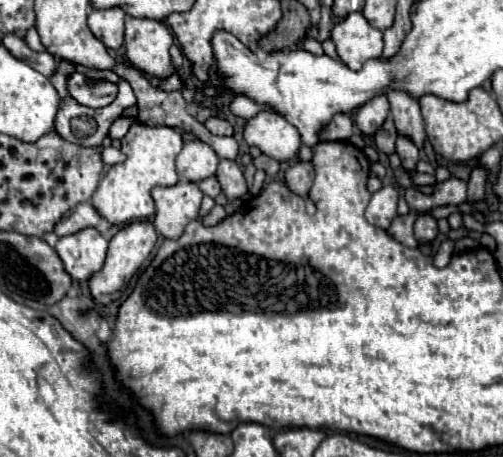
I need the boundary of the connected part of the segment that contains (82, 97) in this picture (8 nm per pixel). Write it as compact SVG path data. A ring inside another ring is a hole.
M77 71L77 73L69 75L67 91L77 103L91 107L91 109L101 109L101 107L107 107L109 103L113 103L113 99L117 97L117 83L103 81L99 85L89 85L89 83L85 83L85 77Z

